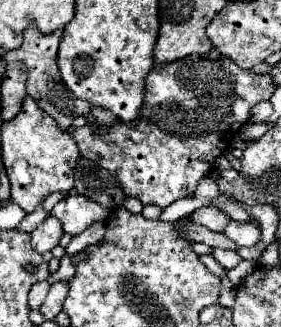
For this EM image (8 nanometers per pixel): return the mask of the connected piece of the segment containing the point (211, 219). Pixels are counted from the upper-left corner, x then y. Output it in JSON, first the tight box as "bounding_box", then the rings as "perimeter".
{"bounding_box":[194,206,230,232],"perimeter":[[[206,206],[194,212],[194,222],[200,226],[206,226],[214,232],[224,232],[224,228],[230,224],[230,218],[216,206]]]}

